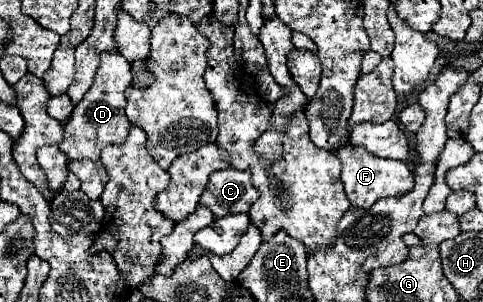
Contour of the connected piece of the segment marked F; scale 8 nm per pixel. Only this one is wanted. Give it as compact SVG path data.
M346 144L344 148L340 148L336 152L336 156L342 162L342 182L344 182L344 190L346 190L346 196L352 206L370 208L380 198L404 194L410 188L414 188L414 176L404 162L378 158L378 156L366 152L366 148L358 148L354 144Z

